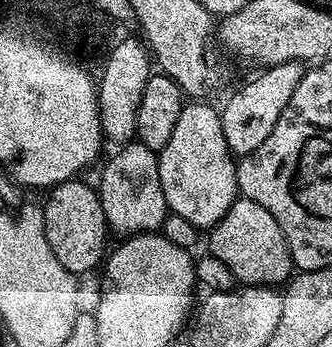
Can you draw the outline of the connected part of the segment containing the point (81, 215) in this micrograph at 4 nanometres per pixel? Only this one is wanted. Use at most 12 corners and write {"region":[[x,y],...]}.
{"region":[[82,181],[43,203],[51,253],[84,276],[106,258],[105,205]]}

